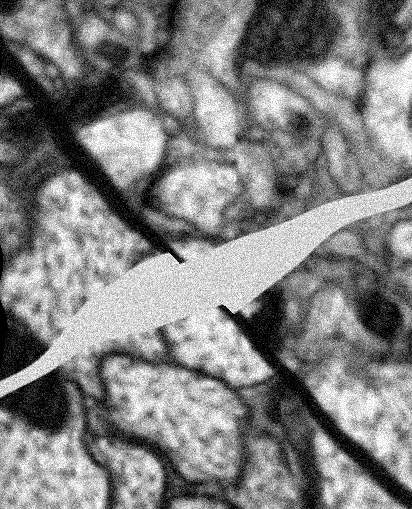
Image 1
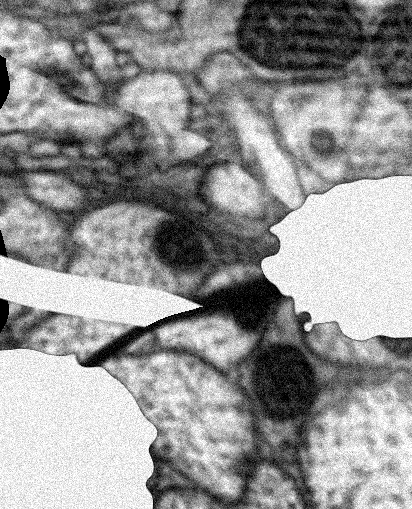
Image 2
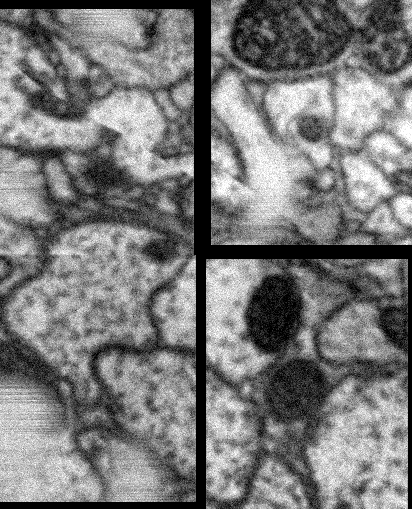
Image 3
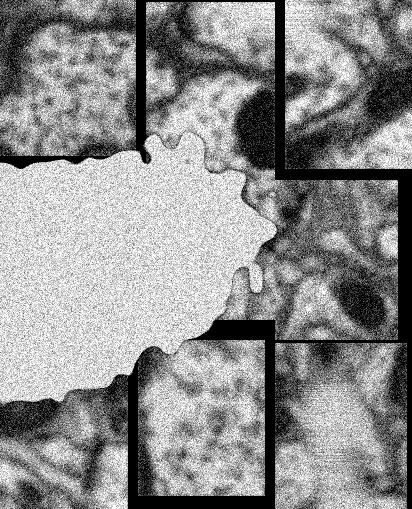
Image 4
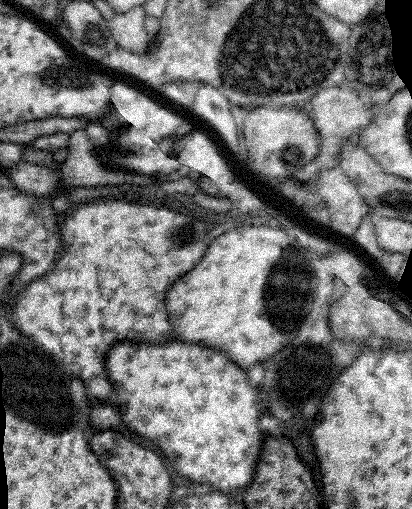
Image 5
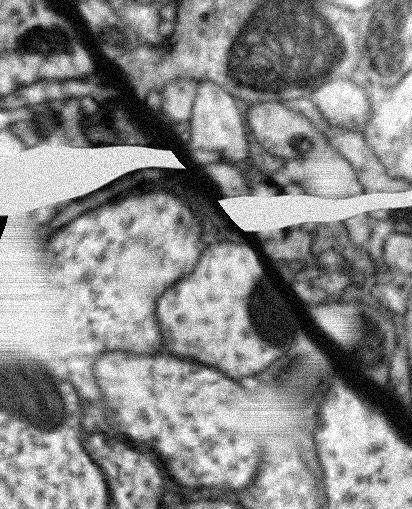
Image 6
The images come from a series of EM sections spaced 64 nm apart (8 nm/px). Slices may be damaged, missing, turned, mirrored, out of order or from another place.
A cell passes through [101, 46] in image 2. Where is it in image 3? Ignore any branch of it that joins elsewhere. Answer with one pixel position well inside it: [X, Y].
[77, 66]

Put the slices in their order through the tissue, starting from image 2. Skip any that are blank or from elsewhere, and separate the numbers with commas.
2, 3, 5, 6, 1, 4

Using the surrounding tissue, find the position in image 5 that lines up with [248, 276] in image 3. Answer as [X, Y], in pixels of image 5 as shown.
[266, 250]

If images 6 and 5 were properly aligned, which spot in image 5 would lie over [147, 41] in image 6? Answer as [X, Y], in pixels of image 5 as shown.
[133, 44]

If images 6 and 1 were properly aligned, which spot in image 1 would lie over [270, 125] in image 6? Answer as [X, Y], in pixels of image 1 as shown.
[273, 105]

